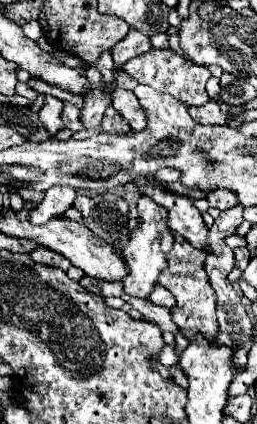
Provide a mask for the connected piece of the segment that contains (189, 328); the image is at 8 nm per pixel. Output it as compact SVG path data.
M176 234L176 242L168 252L168 270L164 270L164 276L160 276L160 284L176 296L176 306L172 308L172 316L188 340L192 340L198 332L202 332L206 338L212 338L218 332L216 292L210 286L204 262L206 262L204 250L200 252L194 246L188 246L188 242L184 242L180 234Z

